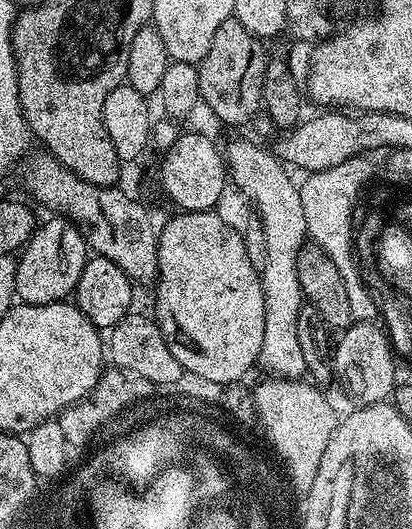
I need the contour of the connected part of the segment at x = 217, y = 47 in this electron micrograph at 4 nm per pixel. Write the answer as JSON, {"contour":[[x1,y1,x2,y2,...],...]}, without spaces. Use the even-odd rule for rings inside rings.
{"contour":[[230,20,222,23,210,42,210,51,199,63,200,99,209,104,209,110,225,126,244,125,251,122,255,113,261,112,264,96,264,68,268,66,269,54,264,53,265,42,250,35,242,23]]}

